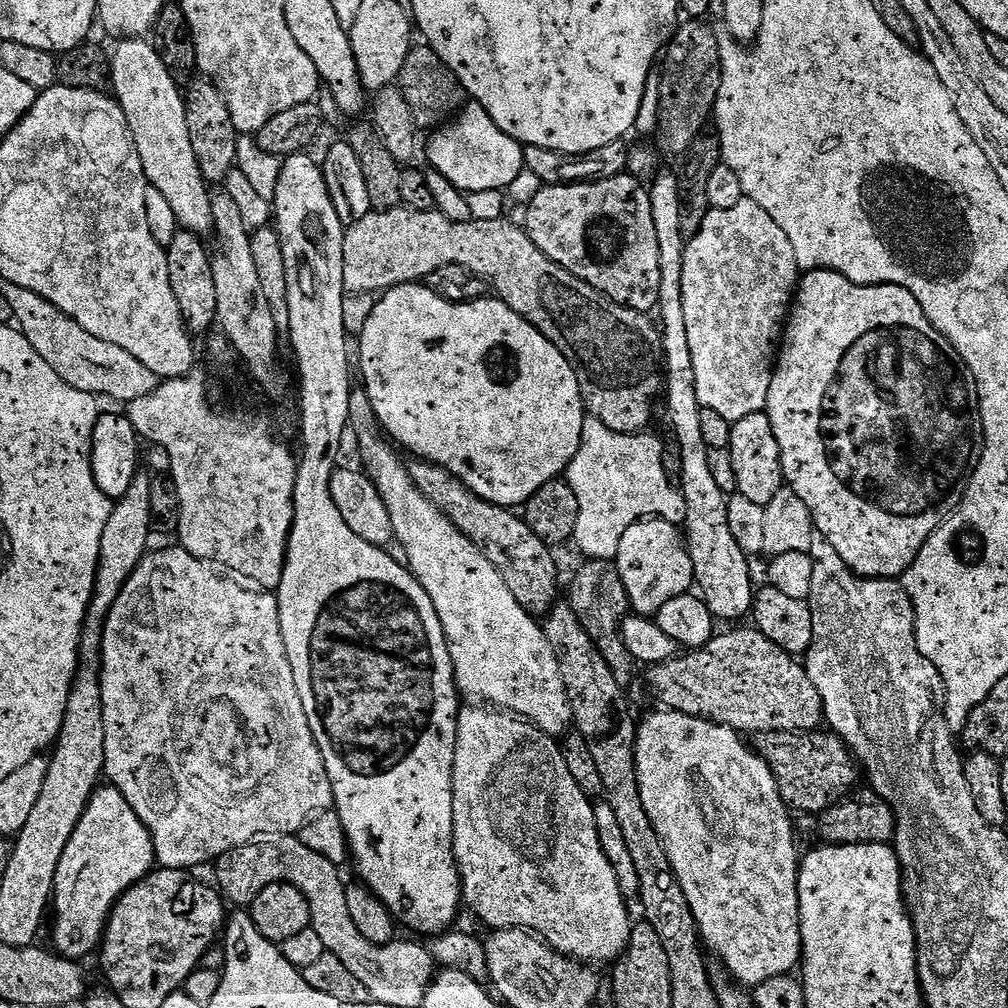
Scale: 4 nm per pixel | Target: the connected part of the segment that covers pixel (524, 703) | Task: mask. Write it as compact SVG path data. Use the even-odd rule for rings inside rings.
M356 386L352 389L348 422L351 435L356 435L356 444L360 447L359 467L370 478L370 482L374 482L378 494L382 494L382 502L386 502L386 510L390 510L395 543L400 544L407 567L416 575L416 581L420 583L422 590L430 594L430 602L434 602L434 610L442 622L444 637L448 639L452 669L456 671L457 689L463 695L465 692L468 696L477 696L480 699L477 701L485 705L523 716L548 736L563 737L574 724L572 707L568 705L568 691L558 670L558 658L554 650L550 650L550 642L546 642L546 634L537 617L530 615L520 605L518 598L510 594L510 586L506 586L502 574L498 574L490 558L486 558L486 554L482 554L482 550L474 546L474 542L470 542L470 538L462 534L462 530L454 526L454 522L450 522L450 518L442 514L442 510L438 510L434 502L426 499L418 486L414 486L414 478L410 478L408 473L408 464L400 461L401 453L380 427L374 414L374 406L363 387Z

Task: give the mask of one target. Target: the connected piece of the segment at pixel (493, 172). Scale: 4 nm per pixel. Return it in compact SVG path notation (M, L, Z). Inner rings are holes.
M475 102L465 103L451 122L435 129L428 140L428 164L438 174L450 178L454 186L465 194L507 190L510 182L518 178L525 168L525 145L519 144L510 134L498 130L494 118Z

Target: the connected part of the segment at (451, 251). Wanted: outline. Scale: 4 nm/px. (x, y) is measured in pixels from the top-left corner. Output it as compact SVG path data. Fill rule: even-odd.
M405 206L391 208L385 212L372 210L361 221L354 222L344 233L344 286L349 293L374 292L383 294L400 284L415 284L423 281L438 266L466 266L478 274L489 289L514 314L526 318L570 362L578 378L580 393L588 416L598 418L610 430L640 434L652 420L656 399L665 391L664 337L657 321L651 315L616 304L606 298L594 286L574 278L562 266L550 262L538 246L528 237L524 229L514 226L506 218L500 220L479 220L450 222L441 212L419 212Z

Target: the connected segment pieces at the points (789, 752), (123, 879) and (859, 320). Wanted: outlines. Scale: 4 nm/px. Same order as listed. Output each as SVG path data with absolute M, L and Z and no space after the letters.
M817 730L813 733L757 732L754 740L756 752L770 765L780 784L785 804L797 813L823 814L827 808L845 799L857 787L856 757L846 746L844 739L831 730Z
M111 786L97 787L92 793L90 802L78 822L74 826L74 834L70 834L70 842L66 842L66 850L62 850L62 862L58 862L56 886L54 889L54 916L56 925L52 928L52 940L55 951L70 960L83 961L101 947L104 931L108 926L108 915L119 900L120 895L133 888L139 880L153 871L156 864L156 850L148 827L134 814L134 806L126 802L126 798Z
M819 268L805 272L792 301L782 343L778 348L776 366L772 370L768 407L770 426L774 426L774 438L778 438L784 483L806 502L806 510L812 515L813 529L838 550L842 562L849 570L869 580L890 580L903 577L904 571L918 558L922 546L948 521L956 511L968 489L972 472L978 466L984 449L984 431L980 417L980 395L974 382L974 374L962 362L960 349L955 348L926 318L918 298L902 286L893 284L855 284L837 272Z

